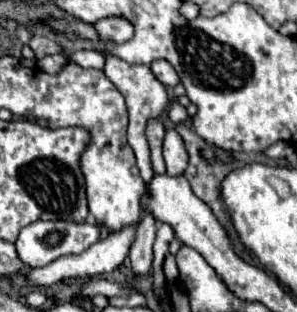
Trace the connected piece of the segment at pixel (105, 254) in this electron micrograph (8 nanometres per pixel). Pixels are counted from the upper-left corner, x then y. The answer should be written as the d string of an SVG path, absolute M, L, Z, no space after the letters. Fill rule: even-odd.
M129 225L117 233L111 233L109 237L105 237L103 241L97 241L93 243L87 251L79 253L79 255L65 255L65 257L59 257L55 259L53 263L49 263L47 267L37 267L37 269L31 269L25 277L27 277L27 285L29 287L49 287L49 285L55 285L59 281L65 281L69 277L73 279L85 279L85 277L95 277L95 275L101 275L101 273L111 273L115 271L123 261L125 257L129 255L129 247L135 239L135 227Z

